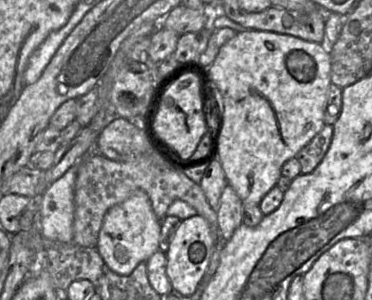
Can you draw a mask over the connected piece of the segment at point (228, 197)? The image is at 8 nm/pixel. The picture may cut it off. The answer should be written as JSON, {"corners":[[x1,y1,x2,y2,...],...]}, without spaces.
{"corners":[[227,184,220,197,217,211,218,228,223,241,229,240,235,230,243,223,242,205,242,200]]}

